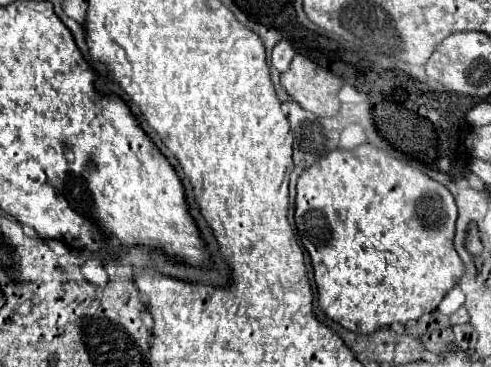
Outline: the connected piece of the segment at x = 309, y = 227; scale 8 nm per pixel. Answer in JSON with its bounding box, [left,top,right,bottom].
[294,144,464,334]

